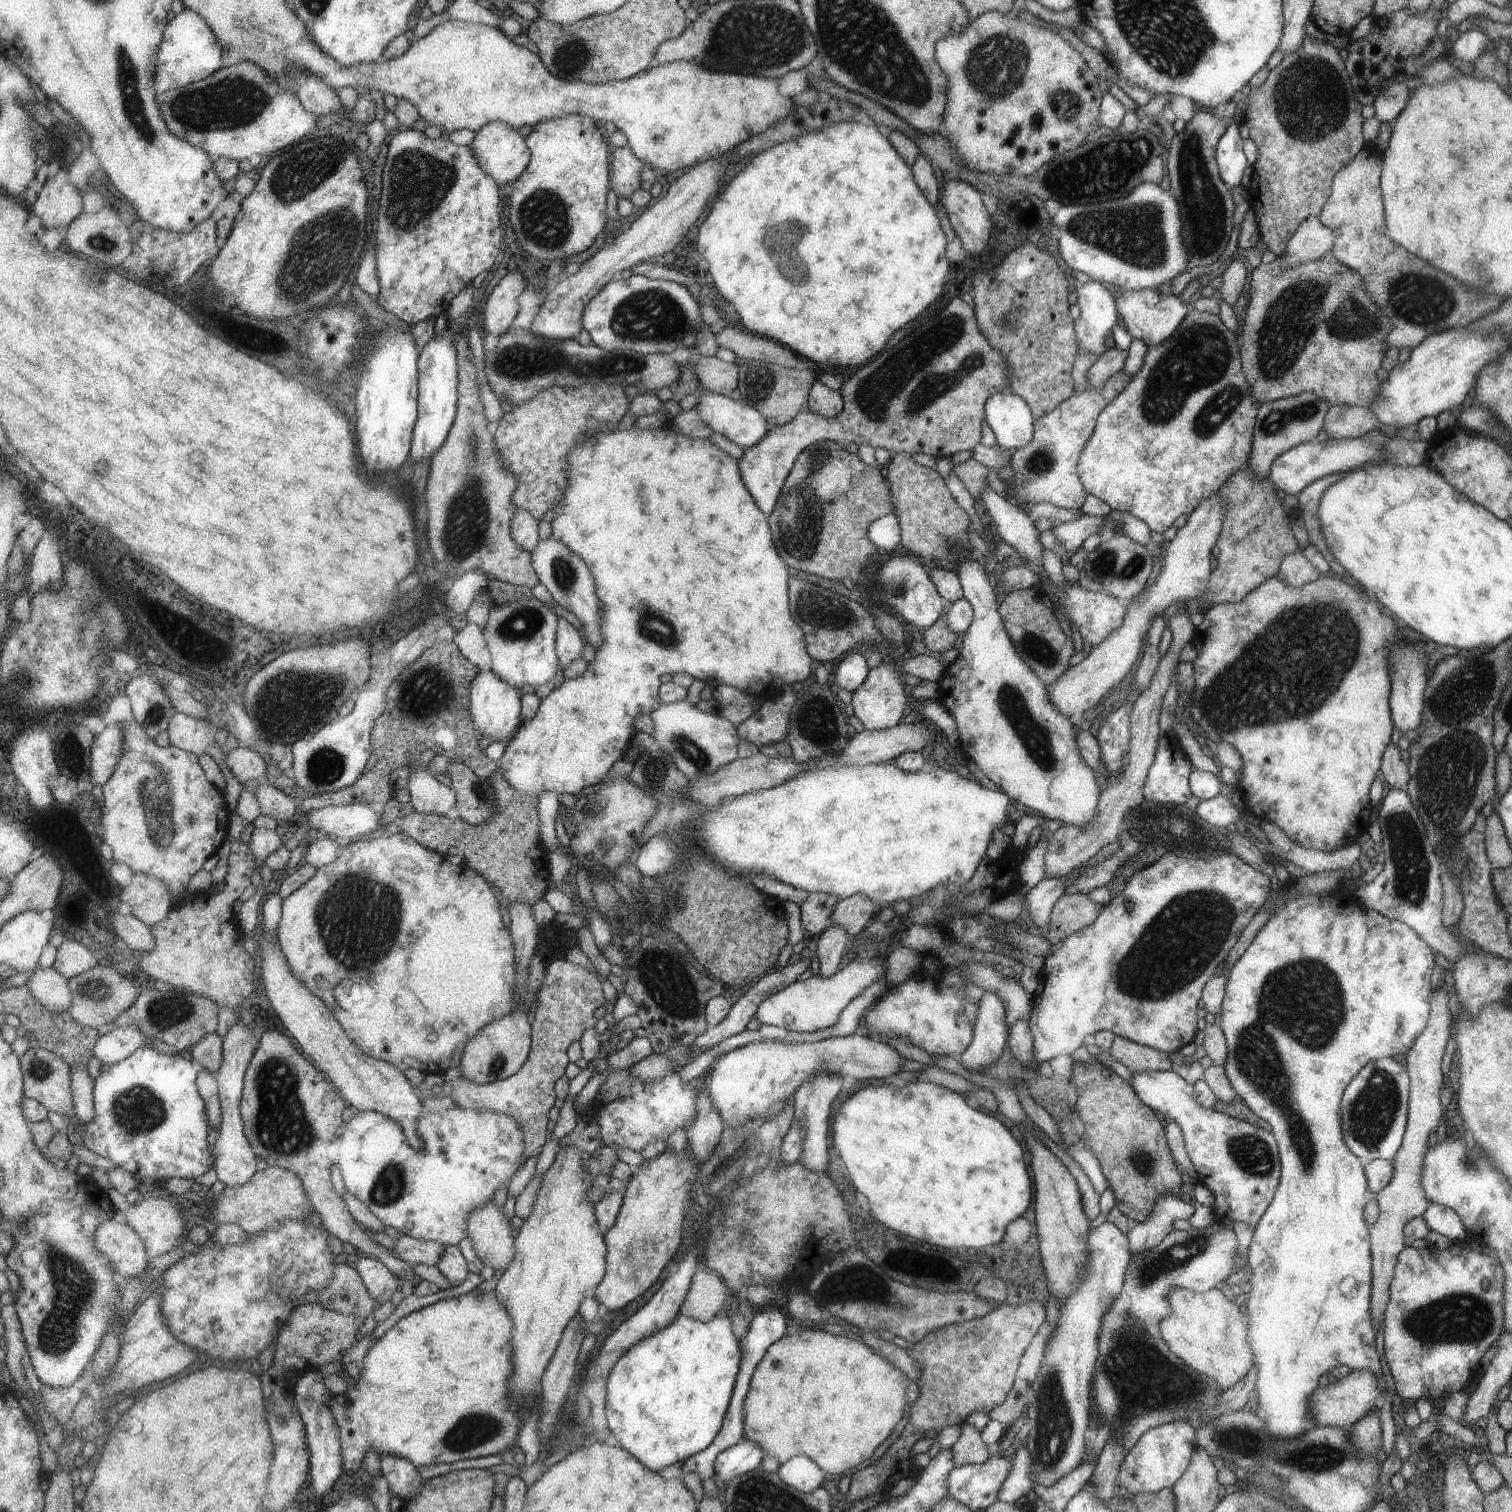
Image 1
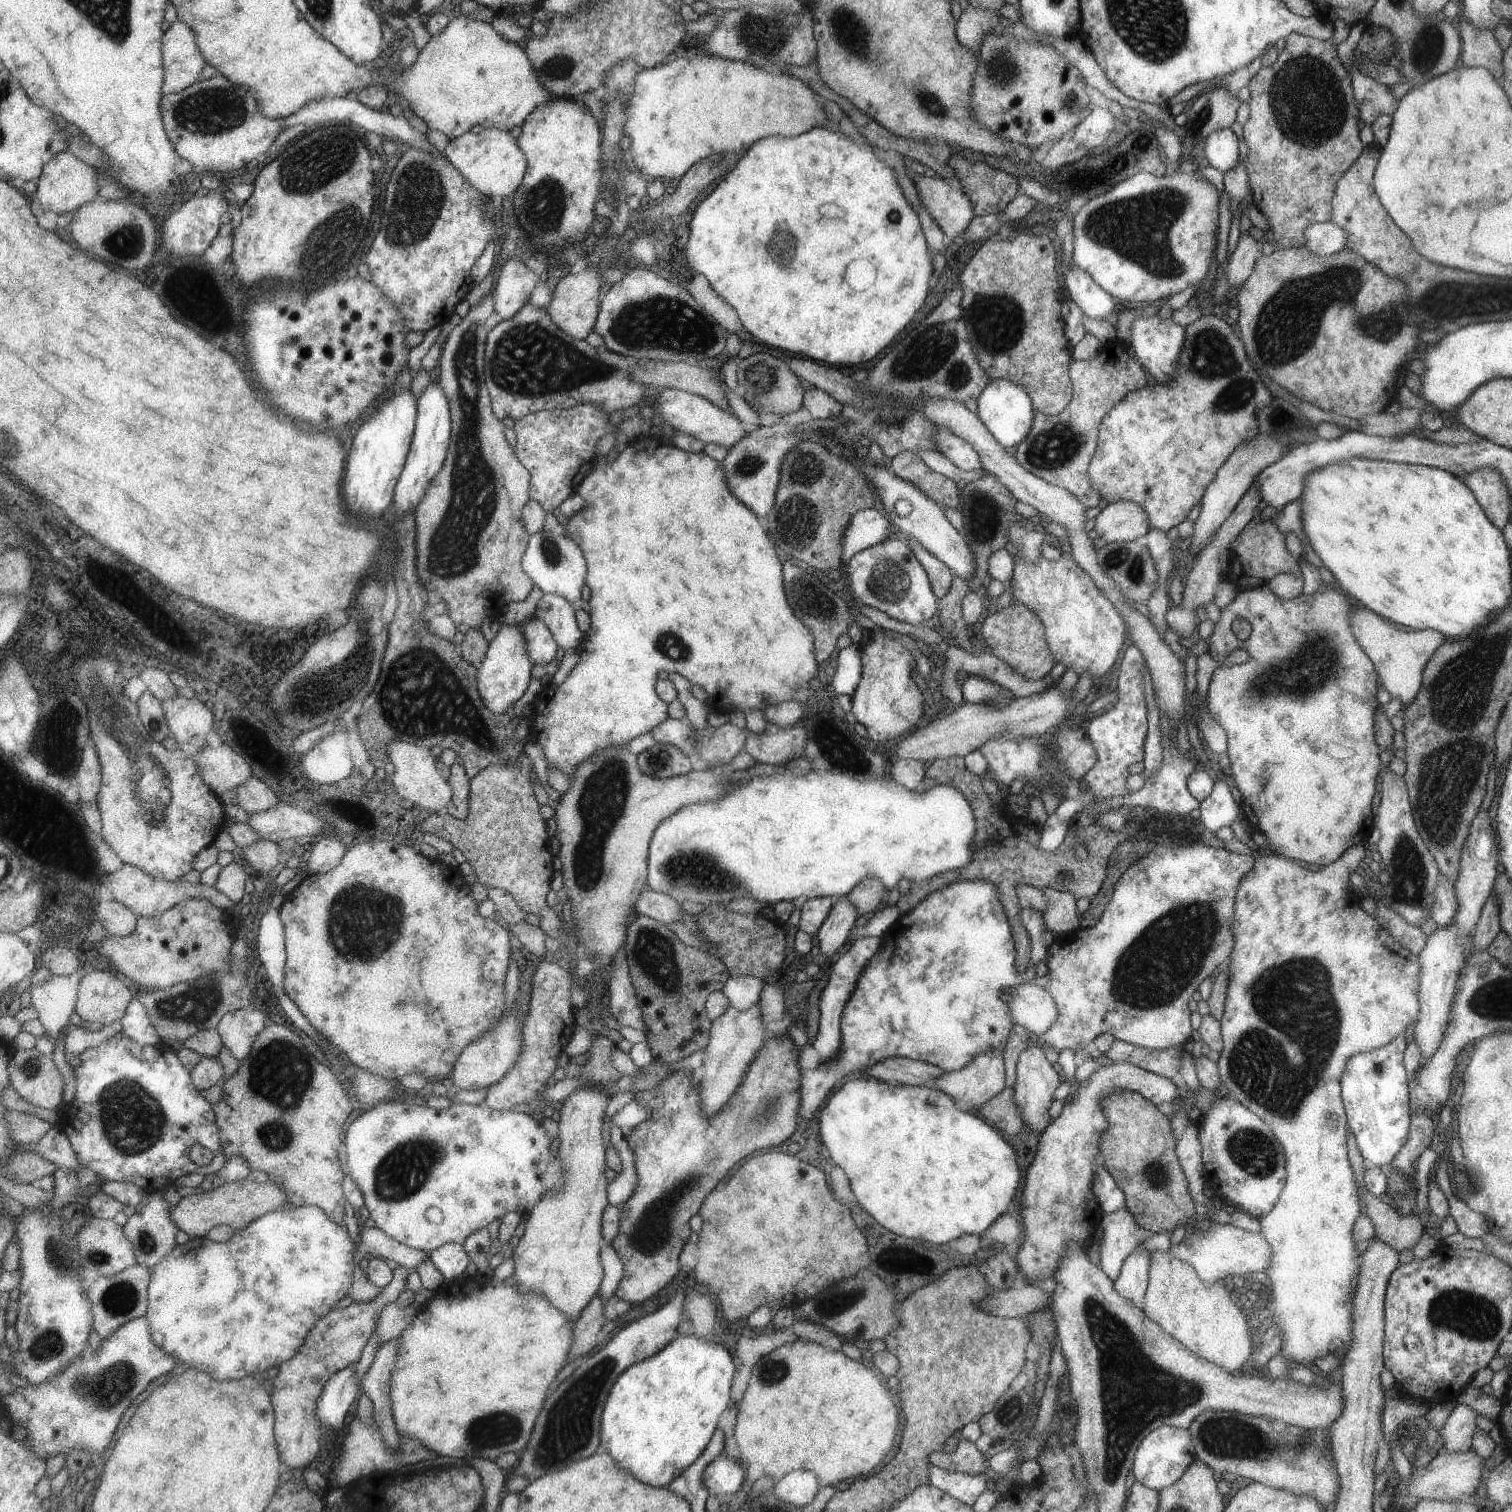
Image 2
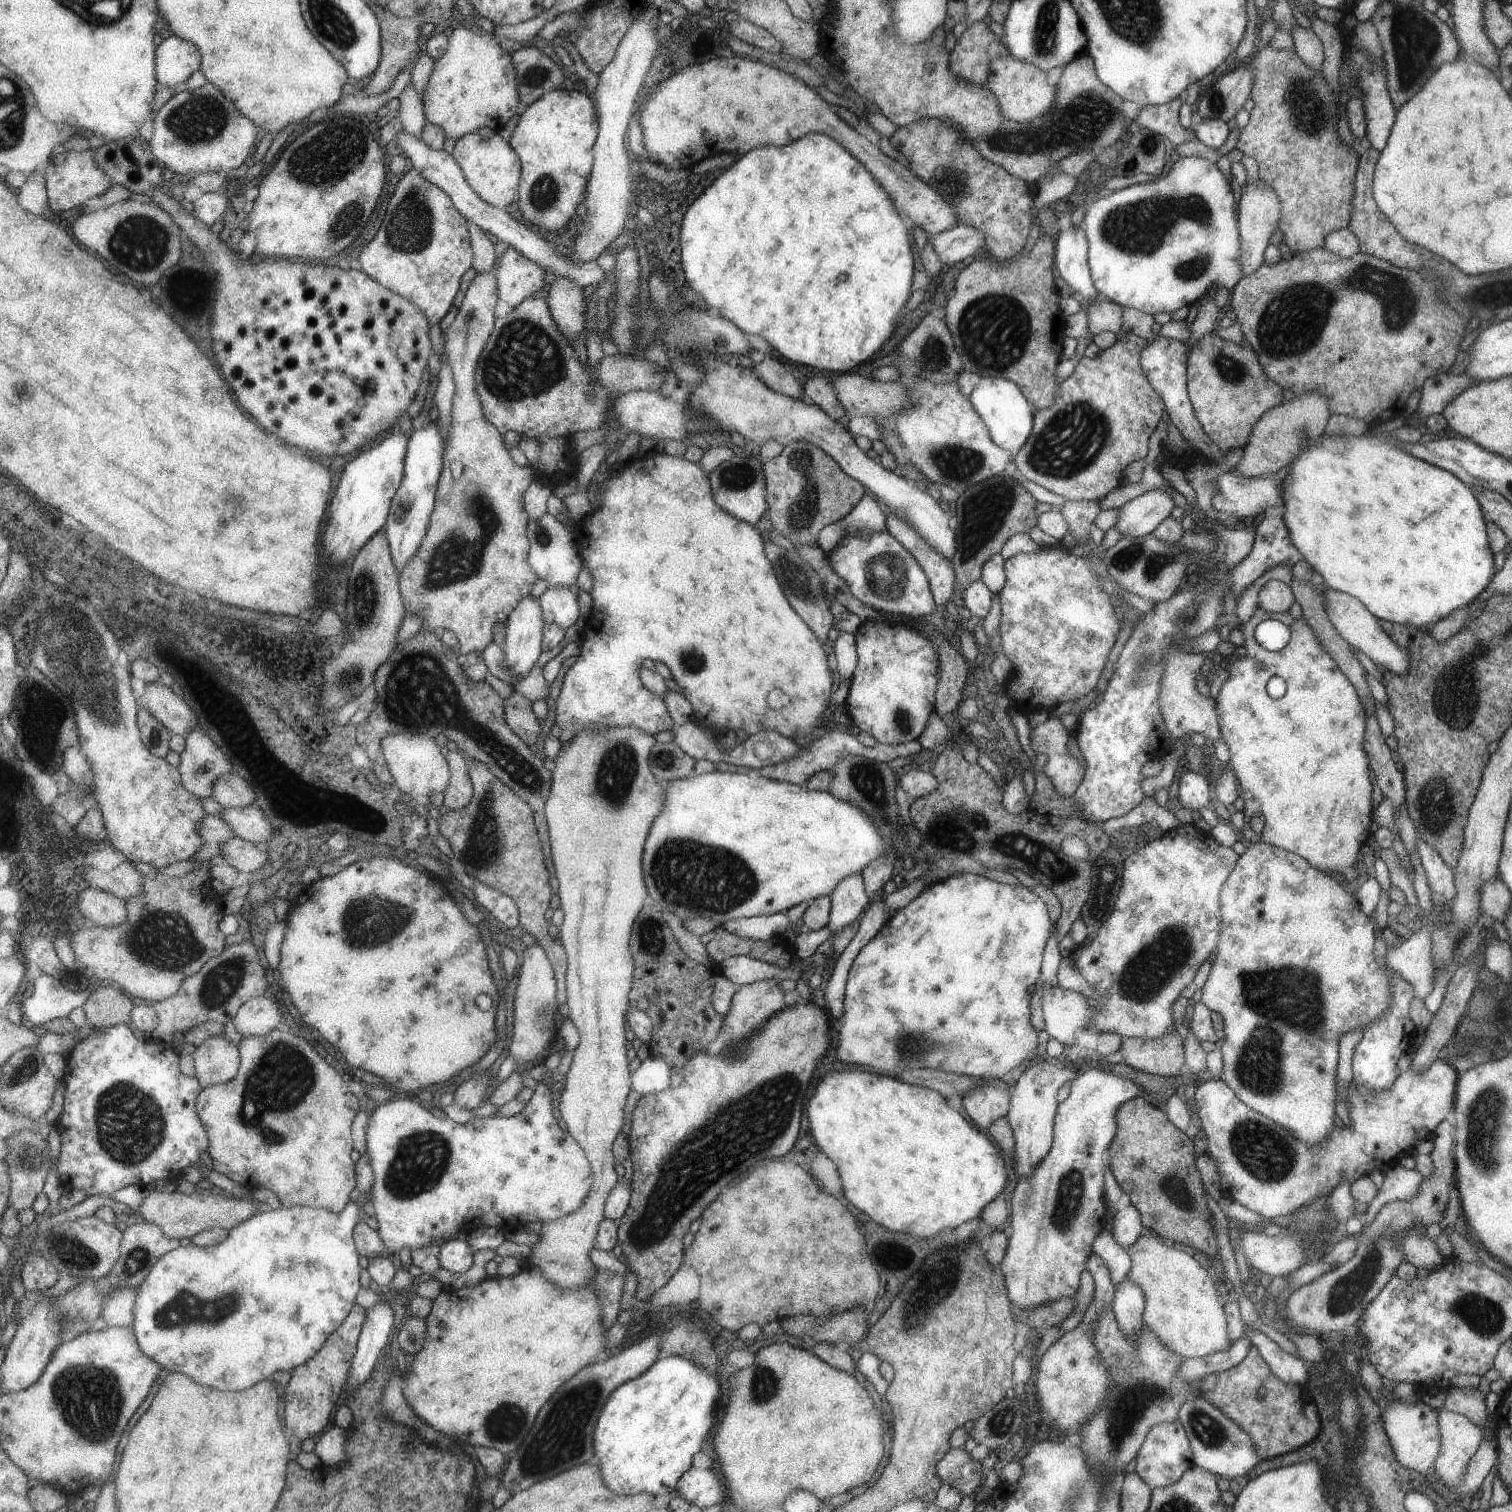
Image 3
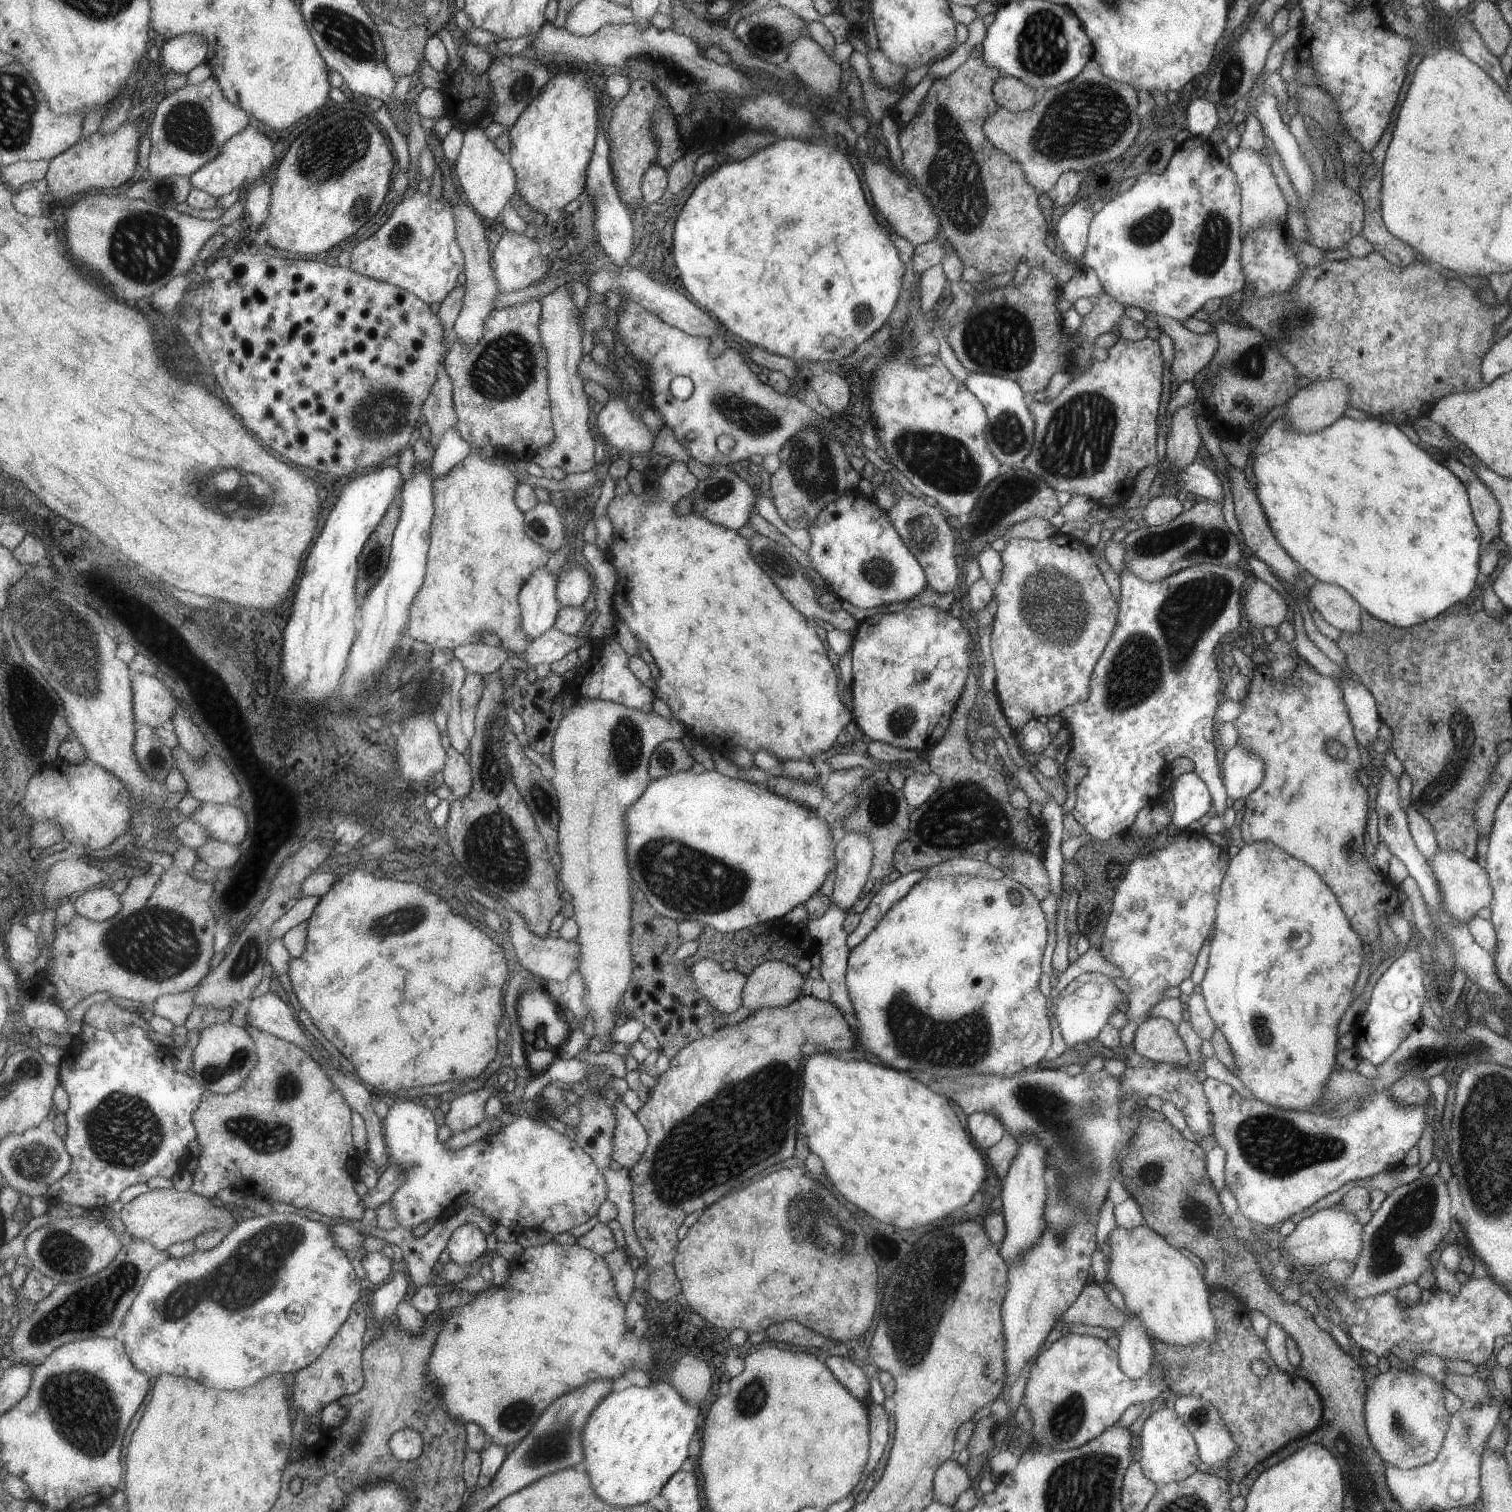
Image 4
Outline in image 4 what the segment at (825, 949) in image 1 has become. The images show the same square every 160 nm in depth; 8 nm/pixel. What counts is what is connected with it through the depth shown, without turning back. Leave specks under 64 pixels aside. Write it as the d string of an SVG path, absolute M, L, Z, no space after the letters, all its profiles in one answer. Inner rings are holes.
M842 831L835 846L835 880L830 900L842 909L857 903L872 859L871 841L860 832Z

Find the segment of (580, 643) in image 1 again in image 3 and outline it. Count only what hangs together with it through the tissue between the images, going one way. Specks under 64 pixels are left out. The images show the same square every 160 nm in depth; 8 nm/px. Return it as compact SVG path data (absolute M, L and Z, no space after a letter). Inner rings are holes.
M563 585L549 586L540 596L547 623L555 623L563 628L573 626L579 620L577 589Z

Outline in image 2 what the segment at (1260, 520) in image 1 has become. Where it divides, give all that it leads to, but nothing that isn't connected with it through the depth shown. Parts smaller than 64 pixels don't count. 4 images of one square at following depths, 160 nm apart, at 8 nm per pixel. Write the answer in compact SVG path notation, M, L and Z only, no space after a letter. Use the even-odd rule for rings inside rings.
M1257 512L1255 517L1245 524L1245 528L1239 534L1233 536L1235 540L1231 540L1231 544L1229 544L1229 567L1224 574L1224 578L1228 582L1231 582L1235 586L1235 589L1240 591L1260 587L1268 583L1273 576L1280 575L1281 573L1300 576L1297 562L1285 550L1283 532L1277 528L1277 524L1273 524L1272 519L1261 522L1259 514Z

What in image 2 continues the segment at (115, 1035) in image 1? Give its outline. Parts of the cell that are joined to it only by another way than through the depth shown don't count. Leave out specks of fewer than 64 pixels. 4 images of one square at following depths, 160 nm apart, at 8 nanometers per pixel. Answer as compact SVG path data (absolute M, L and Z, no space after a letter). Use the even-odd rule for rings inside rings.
M135 998L129 1006L125 1017L121 1021L120 1033L129 1036L129 1040L135 1040L141 1045L160 1045L163 1040L157 1032L157 1028L151 1024L151 1018L147 1014L147 1008Z

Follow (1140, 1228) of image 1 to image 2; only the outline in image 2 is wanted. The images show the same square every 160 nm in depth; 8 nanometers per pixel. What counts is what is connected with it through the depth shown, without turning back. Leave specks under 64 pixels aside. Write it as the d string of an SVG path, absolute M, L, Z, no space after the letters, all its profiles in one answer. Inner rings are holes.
M1138 1243L1136 1248L1133 1248L1133 1251L1124 1261L1124 1265L1120 1268L1120 1275L1113 1278L1113 1289L1119 1292L1124 1298L1127 1298L1127 1300L1131 1300L1134 1306L1141 1307L1148 1284L1149 1256L1151 1256L1151 1250L1145 1250L1143 1243Z

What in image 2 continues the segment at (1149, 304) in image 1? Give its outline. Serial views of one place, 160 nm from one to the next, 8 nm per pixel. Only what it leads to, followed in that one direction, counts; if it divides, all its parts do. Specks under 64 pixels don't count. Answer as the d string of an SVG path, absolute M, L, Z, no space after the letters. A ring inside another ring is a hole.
M1135 316L1129 328L1129 345L1135 353L1135 359L1153 377L1155 382L1165 382L1176 368L1181 348L1184 347L1184 327L1171 318L1160 319L1153 316Z

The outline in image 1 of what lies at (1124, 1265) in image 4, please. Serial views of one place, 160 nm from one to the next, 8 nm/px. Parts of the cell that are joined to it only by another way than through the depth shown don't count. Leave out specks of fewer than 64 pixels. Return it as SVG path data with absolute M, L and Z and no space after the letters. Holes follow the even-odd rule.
M1179 1287L1170 1288L1168 1292L1166 1300L1170 1304L1170 1315L1158 1324L1155 1333L1194 1373L1208 1377L1221 1390L1240 1383L1254 1364L1248 1341L1245 1340L1246 1316L1216 1287L1202 1293Z

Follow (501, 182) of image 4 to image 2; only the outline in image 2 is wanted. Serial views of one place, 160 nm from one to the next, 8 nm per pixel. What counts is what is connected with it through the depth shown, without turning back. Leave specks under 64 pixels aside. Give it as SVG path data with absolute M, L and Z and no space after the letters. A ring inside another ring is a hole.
M484 128L478 134L467 132L459 138L450 140L446 156L471 180L475 188L485 192L494 200L513 197L521 187L528 172L528 157L511 132L499 128Z

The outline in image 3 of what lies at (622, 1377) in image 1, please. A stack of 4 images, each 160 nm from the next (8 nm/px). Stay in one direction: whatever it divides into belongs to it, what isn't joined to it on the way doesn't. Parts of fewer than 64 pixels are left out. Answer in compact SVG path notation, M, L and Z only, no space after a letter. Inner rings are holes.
M669 1355L657 1359L647 1371L622 1384L608 1398L596 1426L595 1461L605 1476L605 1484L609 1484L613 1492L629 1496L647 1493L655 1497L677 1491L685 1502L700 1509L722 1501L723 1486L713 1474L717 1471L716 1466L709 1469L689 1468L691 1456L701 1448L705 1432L715 1426L715 1400L719 1394L719 1384L715 1376L709 1376L707 1371L691 1358Z

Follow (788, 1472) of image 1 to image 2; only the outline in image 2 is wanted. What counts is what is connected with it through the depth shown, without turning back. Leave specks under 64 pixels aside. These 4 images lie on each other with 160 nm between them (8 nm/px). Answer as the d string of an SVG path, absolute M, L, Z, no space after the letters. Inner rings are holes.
M799 1468L789 1472L783 1478L779 1478L774 1483L773 1490L787 1504L805 1506L813 1500L813 1496L819 1490L819 1482L817 1482L817 1476L811 1470Z

